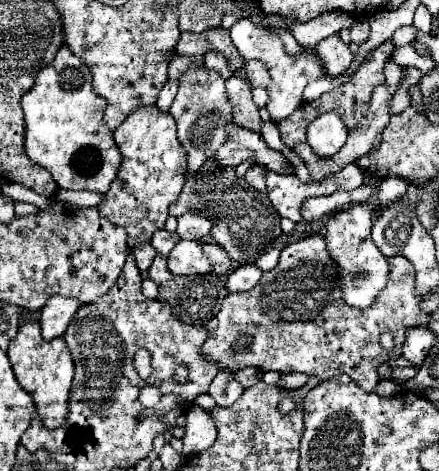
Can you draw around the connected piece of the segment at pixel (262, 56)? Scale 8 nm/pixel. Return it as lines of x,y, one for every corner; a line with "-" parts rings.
240,20
238,24
234,24
230,34
232,34
234,46
244,56
245,61
255,59
264,62
264,66
268,68
268,72
272,76
270,84
266,86
266,90
268,90
266,110
270,114
270,120
280,122
280,120
288,118
302,104
302,86
306,86
310,82
310,72
324,72
320,58
314,54
314,50
308,50
308,48
300,50
300,54
296,54
296,56
290,56
284,50
282,40
276,36
274,30
260,28
256,24
252,24
250,20

